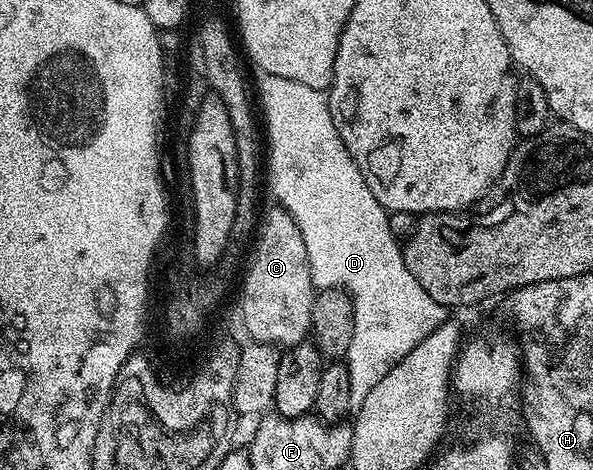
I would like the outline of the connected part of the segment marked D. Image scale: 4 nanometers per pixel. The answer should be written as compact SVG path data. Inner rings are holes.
M262 74L257 77L258 80L258 94L256 90L256 96L259 100L262 99L262 112L266 115L266 126L264 122L264 136L265 139L268 141L270 139L270 188L274 191L274 196L279 205L285 208L288 214L292 216L295 220L296 226L300 228L300 234L303 235L304 238L304 245L305 249L308 252L308 262L311 266L311 280L314 283L315 289L318 290L325 290L328 288L340 288L343 292L346 293L347 296L350 297L350 301L354 304L354 337L352 338L352 342L348 346L348 350L346 351L346 355L344 357L344 363L348 370L348 382L352 382L352 398L350 399L350 406L351 409L357 410L361 403L364 402L364 398L367 397L368 392L372 390L376 382L379 382L380 378L384 376L388 372L388 370L392 370L394 366L406 354L411 353L416 346L419 346L420 342L424 340L424 338L428 337L428 335L432 334L437 327L441 326L448 319L448 309L446 309L440 302L436 302L436 298L431 298L428 295L428 290L424 290L424 286L420 286L420 282L416 282L416 278L412 278L412 270L408 270L408 266L406 265L406 259L402 257L402 249L400 247L400 240L399 237L396 237L392 234L392 230L390 229L390 217L385 208L382 207L380 202L376 202L376 194L372 194L372 190L368 186L368 182L364 178L364 174L360 174L360 166L356 166L356 162L352 158L352 154L348 154L348 150L344 146L344 142L340 138L340 134L336 130L336 126L334 125L334 119L332 118L332 114L330 113L330 98L329 95L321 88L313 88L312 86L304 86L304 82L292 82L292 78L280 78L276 74Z

